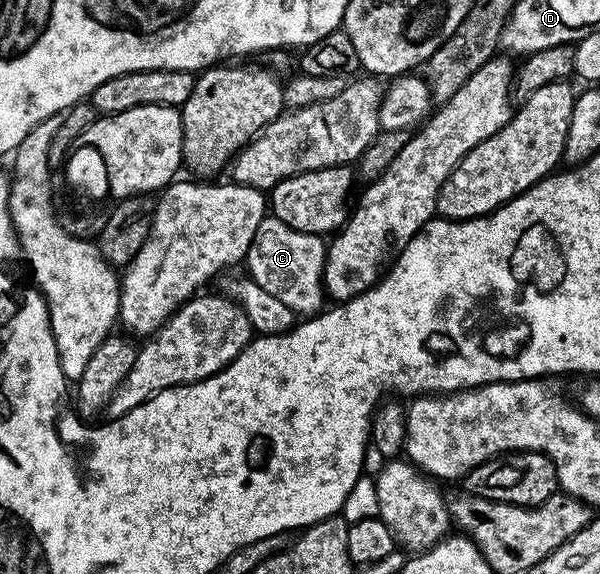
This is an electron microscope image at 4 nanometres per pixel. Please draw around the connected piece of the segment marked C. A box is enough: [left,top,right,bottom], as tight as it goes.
[245,217,328,317]

